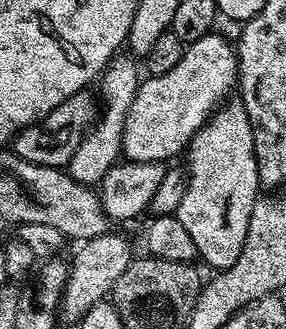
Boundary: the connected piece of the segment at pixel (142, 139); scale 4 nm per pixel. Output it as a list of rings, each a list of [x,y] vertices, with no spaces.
[[[217,34],[204,35],[199,37],[199,41],[188,44],[179,65],[172,67],[169,72],[149,75],[138,82],[135,101],[131,101],[131,109],[127,109],[127,121],[123,125],[121,149],[126,160],[134,163],[173,161],[169,159],[175,158],[180,151],[182,154],[214,111],[234,94],[239,83],[237,53],[230,40],[228,43],[223,36]]]

